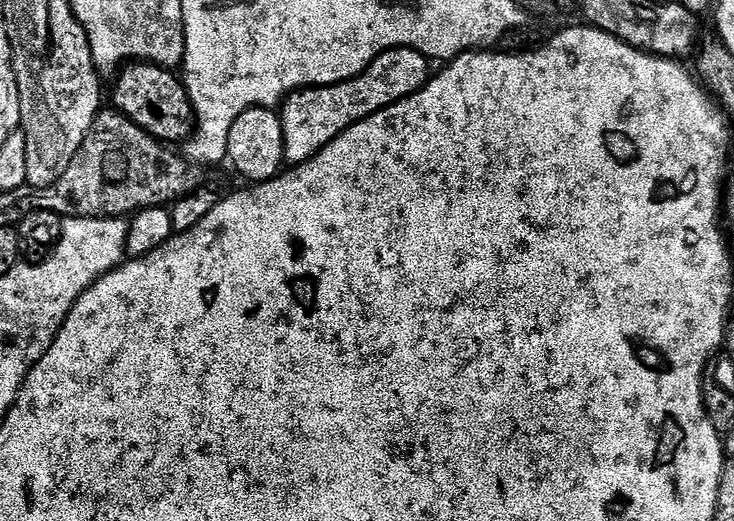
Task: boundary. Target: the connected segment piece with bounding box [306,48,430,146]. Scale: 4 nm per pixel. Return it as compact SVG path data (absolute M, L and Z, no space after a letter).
M401 48L391 57L392 65L377 76L365 74L355 76L354 79L341 84L327 84L324 88L311 89L307 93L308 108L306 107L308 129L312 135L311 143L316 146L333 144L349 128L361 124L363 120L369 120L375 112L389 108L391 104L396 104L425 87L430 80L430 74L428 60L420 52L423 51L416 48Z

